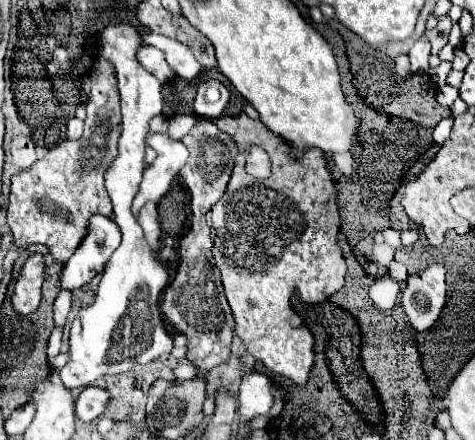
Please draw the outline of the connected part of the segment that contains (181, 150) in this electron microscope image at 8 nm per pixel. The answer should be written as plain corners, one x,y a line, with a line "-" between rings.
147,137
147,145
151,145
157,151
157,159
151,165
147,165
139,193
133,199
131,211
135,217
147,201
159,203
163,193
169,191
175,175
183,169
183,165
189,159
187,147
183,143
175,143
169,137

